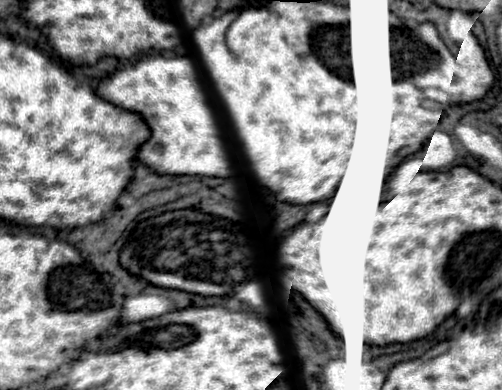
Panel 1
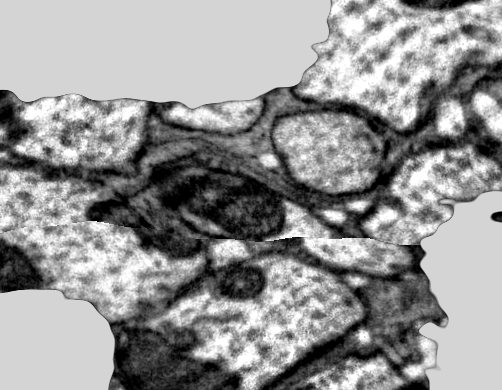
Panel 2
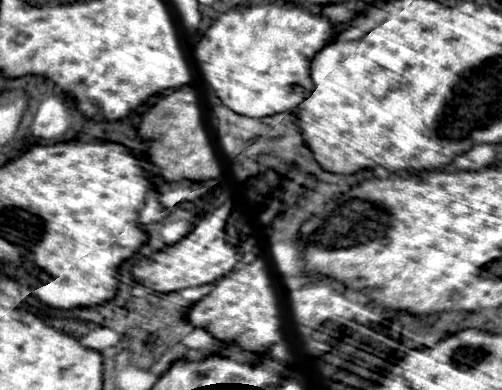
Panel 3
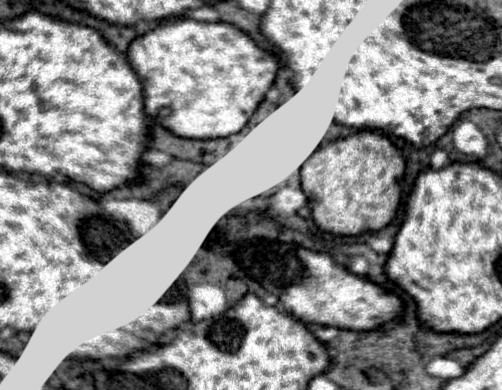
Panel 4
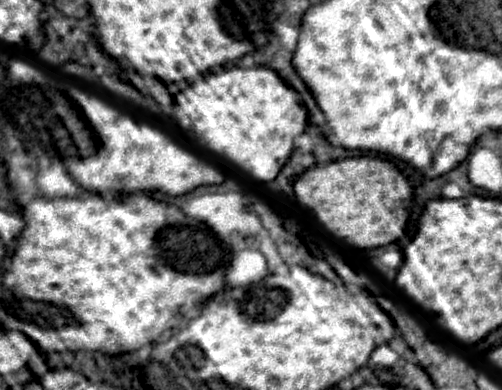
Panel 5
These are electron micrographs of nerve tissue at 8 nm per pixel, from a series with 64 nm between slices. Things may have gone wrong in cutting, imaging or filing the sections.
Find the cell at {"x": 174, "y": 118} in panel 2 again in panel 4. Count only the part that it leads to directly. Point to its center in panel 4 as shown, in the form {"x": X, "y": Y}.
{"x": 208, "y": 75}

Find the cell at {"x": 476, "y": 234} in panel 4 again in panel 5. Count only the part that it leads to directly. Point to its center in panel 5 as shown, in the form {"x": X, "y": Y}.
{"x": 476, "y": 260}

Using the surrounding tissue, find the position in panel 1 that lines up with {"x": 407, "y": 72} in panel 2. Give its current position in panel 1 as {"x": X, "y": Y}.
{"x": 337, "y": 153}

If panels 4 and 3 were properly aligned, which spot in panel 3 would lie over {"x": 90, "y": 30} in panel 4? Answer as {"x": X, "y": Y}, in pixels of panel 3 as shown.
{"x": 369, "y": 6}

